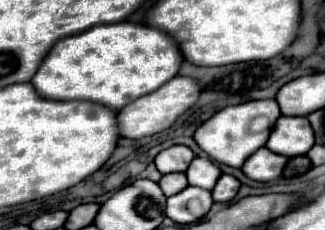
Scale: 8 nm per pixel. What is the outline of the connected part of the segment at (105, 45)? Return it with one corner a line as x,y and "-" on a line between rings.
100,24
56,42
30,82
44,98
90,100
122,110
122,106
158,90
180,72
184,60
176,44
170,34
148,24

